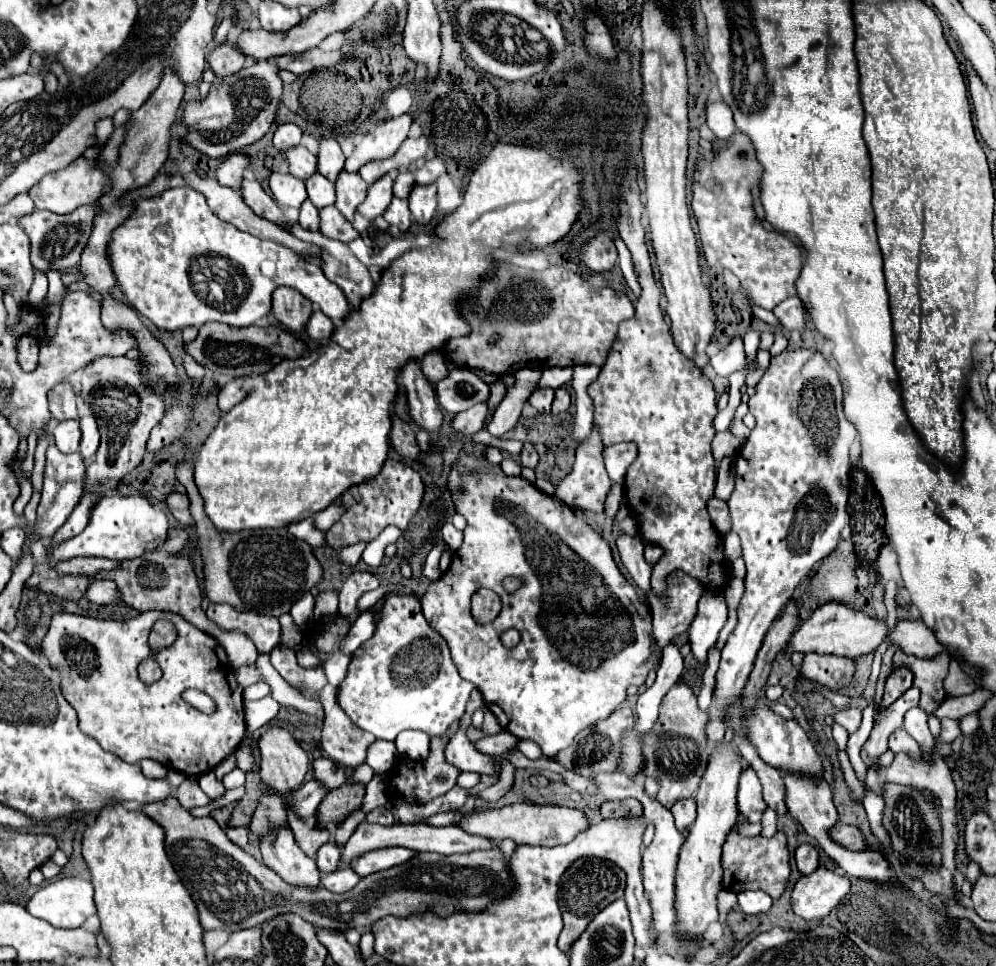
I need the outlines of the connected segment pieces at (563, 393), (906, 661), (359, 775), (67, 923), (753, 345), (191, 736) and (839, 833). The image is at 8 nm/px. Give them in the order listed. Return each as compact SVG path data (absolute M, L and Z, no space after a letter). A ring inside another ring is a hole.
M557 389L555 391L555 399L553 399L553 415L561 415L561 413L565 413L567 409L569 409L569 405L571 405L571 397L569 397L569 391L567 389Z
M895 651L893 657L893 665L907 665L915 679L913 679L913 687L921 689L921 701L919 707L929 711L935 711L939 707L939 703L945 699L945 689L943 689L943 679L947 675L947 667L949 667L949 657L947 655L939 655L935 659L917 659L911 655L905 655L903 651Z
M363 763L363 765L357 767L355 773L347 779L347 783L363 783L363 785L365 785L365 783L369 783L371 779L373 779L373 769Z
M81 877L57 879L31 897L27 911L53 927L81 927L87 917L97 913L91 897L91 881Z
M747 331L743 337L745 343L745 355L747 355L747 365L753 365L757 361L757 347L759 347L759 333L757 331Z
M145 611L137 617L123 621L93 619L85 615L55 613L45 639L41 641L41 655L47 657L49 665L61 673L61 693L67 703L77 711L79 729L105 749L119 755L125 763L139 763L139 759L155 759L167 769L185 775L203 775L213 771L225 757L229 757L245 735L245 711L243 711L243 689L235 679L235 669L225 655L225 649L207 633L199 631L181 615L169 615L169 611ZM157 619L169 619L177 627L177 639L173 645L153 651L147 643L149 631ZM147 657L153 657L161 671L161 683L143 683L137 675L137 667ZM187 689L197 689L207 693L215 701L215 713L205 715L191 707L181 695Z
M837 823L837 827L833 827L833 831L829 833L831 839L837 839L837 843L841 843L843 847L849 847L853 851L861 851L865 849L865 837L861 835L861 831L853 825L843 825L843 823Z

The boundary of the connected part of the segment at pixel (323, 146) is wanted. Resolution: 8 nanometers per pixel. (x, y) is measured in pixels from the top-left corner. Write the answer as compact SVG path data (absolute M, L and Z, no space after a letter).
M323 139L319 143L319 153L317 153L317 171L329 181L335 181L343 169L343 163L345 155L339 143L335 139Z

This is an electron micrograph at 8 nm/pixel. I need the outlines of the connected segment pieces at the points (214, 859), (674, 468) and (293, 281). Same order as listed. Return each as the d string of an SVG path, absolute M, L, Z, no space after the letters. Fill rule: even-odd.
M175 795L161 803L145 805L143 813L165 829L169 859L197 905L203 929L223 929L233 933L239 929L259 927L283 913L297 913L313 927L341 931L369 929L377 919L387 915L407 917L417 911L435 911L437 915L481 911L493 899L499 899L513 889L507 859L499 849L447 857L437 853L419 853L403 865L363 877L357 887L341 895L325 891L325 887L297 887L285 883L267 865L231 843L211 815L193 817L185 807L181 807Z
M627 163L621 173L621 185L625 189L625 199L619 203L621 217L617 221L621 239L629 247L633 255L633 263L639 271L639 283L643 287L643 295L635 303L635 317L627 319L619 325L617 341L613 343L607 363L601 367L601 373L597 381L589 385L589 395L595 403L595 427L599 429L601 441L605 445L615 445L621 441L633 441L637 445L637 459L625 473L625 497L629 515L637 521L639 535L647 541L647 545L657 545L663 549L663 557L653 565L651 573L651 587L655 595L665 593L665 583L671 571L681 569L693 579L699 579L699 583L705 589L721 591L731 581L731 563L725 559L723 553L723 537L717 533L717 529L711 523L711 517L707 513L707 501L715 495L715 459L711 453L711 441L715 437L713 419L717 415L717 401L715 401L715 389L713 383L693 365L691 359L687 359L673 343L671 327L665 319L665 315L659 309L659 295L661 291L651 279L651 257L645 245L645 225L643 225L643 203L639 199L639 187L637 187L637 169L635 163Z
M185 185L141 199L133 215L113 231L109 243L109 259L125 299L137 309L137 313L167 331L183 329L189 325L201 327L209 321L219 321L233 327L249 327L259 317L269 315L271 293L281 285L291 285L297 289L337 323L343 321L351 311L343 291L325 279L317 263L305 261L285 245L257 239L221 221L209 209L205 197ZM207 253L227 257L233 267L239 267L241 273L249 279L249 293L241 299L239 307L229 313L209 307L203 299L197 299L191 287L191 261Z

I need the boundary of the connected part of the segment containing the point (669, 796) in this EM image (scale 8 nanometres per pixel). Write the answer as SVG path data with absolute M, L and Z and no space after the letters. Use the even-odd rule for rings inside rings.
M683 683L673 685L665 695L665 699L661 701L659 719L653 731L643 741L643 753L647 757L647 767L643 775L655 775L661 779L657 801L665 809L671 809L671 805L677 799L693 797L697 793L709 757L705 741L705 725L707 725L707 713L699 711L697 697L693 695L693 691L689 691L689 687L685 687Z

